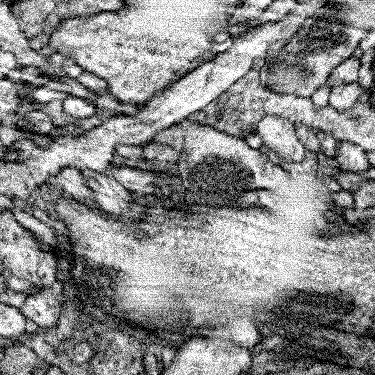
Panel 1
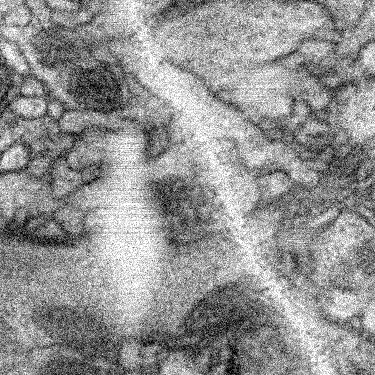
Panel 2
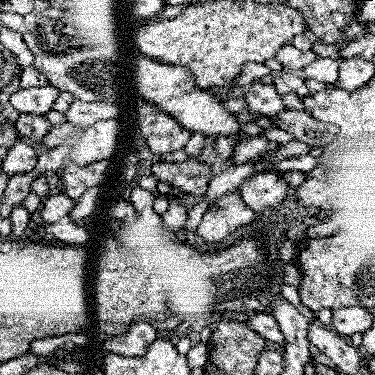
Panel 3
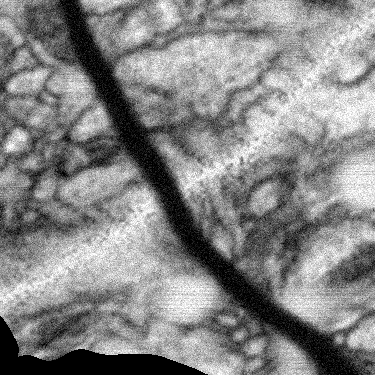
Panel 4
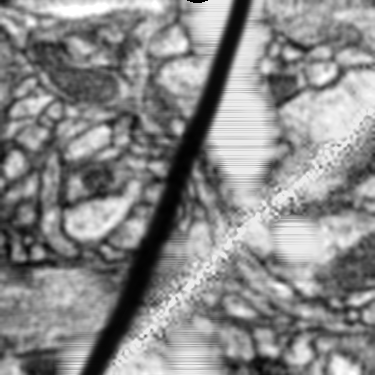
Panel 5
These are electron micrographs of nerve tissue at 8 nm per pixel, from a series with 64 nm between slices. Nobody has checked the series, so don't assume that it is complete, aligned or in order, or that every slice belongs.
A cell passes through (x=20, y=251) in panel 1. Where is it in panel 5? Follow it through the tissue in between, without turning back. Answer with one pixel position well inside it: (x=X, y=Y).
(x=338, y=252)

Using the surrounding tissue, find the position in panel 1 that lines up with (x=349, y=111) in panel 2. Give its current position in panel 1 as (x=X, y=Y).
(x=10, y=102)

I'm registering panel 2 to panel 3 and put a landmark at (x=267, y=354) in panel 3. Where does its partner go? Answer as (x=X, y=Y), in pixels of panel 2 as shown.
(x=290, y=371)

